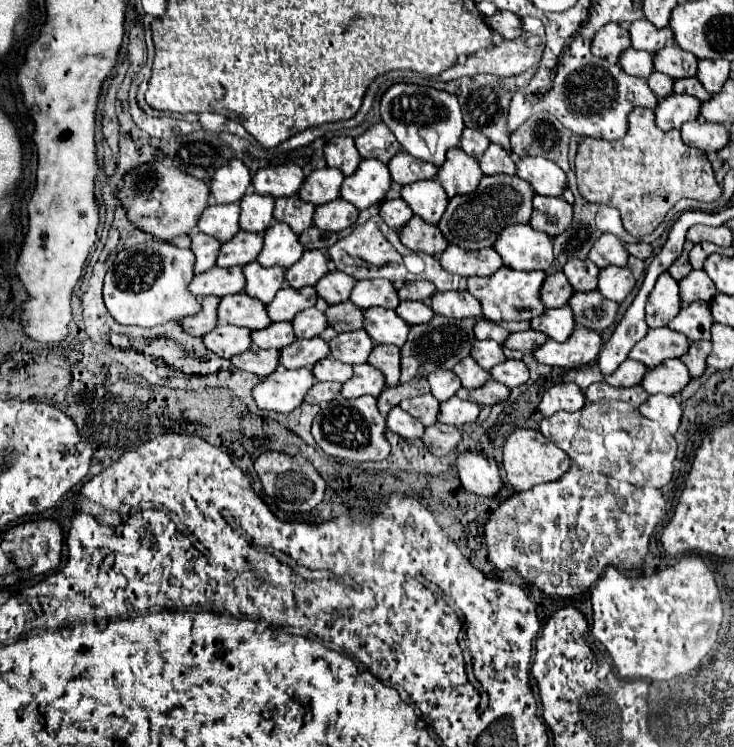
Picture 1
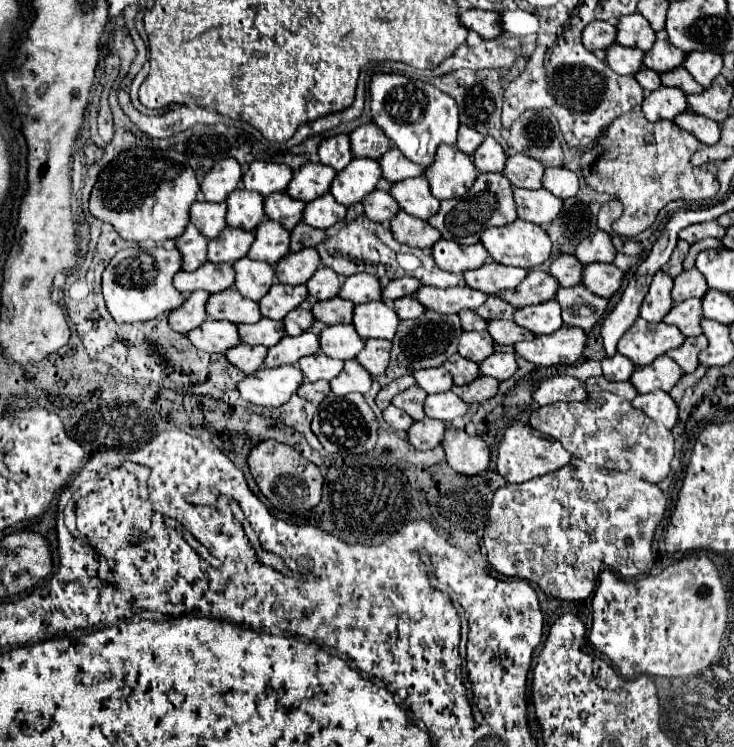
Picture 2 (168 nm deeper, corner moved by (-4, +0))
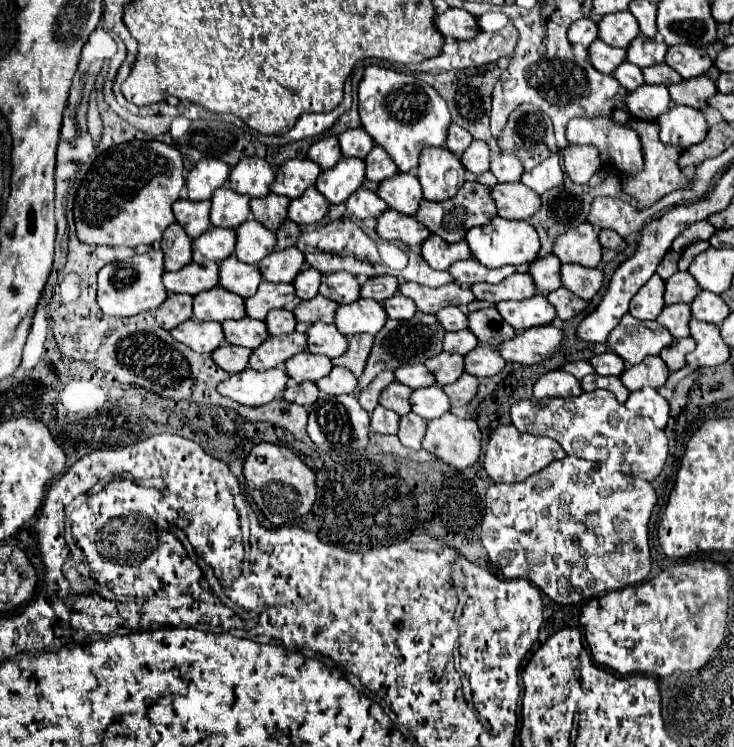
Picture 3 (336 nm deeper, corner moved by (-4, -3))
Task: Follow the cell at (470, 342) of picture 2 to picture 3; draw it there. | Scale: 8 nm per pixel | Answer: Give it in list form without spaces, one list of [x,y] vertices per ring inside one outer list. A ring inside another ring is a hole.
[[[470,330],[446,332],[446,336],[444,336],[444,350],[446,352],[452,352],[452,354],[466,356],[476,346],[478,346],[478,340],[476,340],[474,332],[470,332]]]

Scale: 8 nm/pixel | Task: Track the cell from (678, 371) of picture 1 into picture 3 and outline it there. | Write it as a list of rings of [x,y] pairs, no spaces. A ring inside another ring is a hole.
[[[648,356],[640,364],[628,366],[624,370],[624,376],[620,376],[620,378],[622,378],[624,386],[630,392],[634,392],[634,390],[648,388],[648,386],[658,390],[658,388],[662,388],[666,384],[668,376],[670,376],[670,370],[664,364],[664,360],[660,356]]]

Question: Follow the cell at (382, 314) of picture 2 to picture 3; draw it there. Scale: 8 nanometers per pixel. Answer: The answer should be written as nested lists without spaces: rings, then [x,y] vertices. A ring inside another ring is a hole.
[[[360,298],[352,304],[342,304],[336,310],[336,328],[344,336],[354,336],[354,334],[372,334],[380,332],[384,328],[388,316],[384,312],[384,306],[376,300],[366,300]]]

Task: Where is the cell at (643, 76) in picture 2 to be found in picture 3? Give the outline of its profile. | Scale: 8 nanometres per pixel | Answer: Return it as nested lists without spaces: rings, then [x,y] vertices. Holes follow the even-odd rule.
[[[628,62],[620,64],[620,66],[612,72],[612,76],[616,76],[616,80],[618,80],[626,90],[630,90],[630,92],[636,90],[636,88],[640,88],[640,84],[644,84],[642,70],[636,68],[634,64],[628,64]]]

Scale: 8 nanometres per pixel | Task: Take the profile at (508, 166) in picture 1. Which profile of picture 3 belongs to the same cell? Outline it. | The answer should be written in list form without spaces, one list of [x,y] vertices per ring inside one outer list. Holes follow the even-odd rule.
[[[474,140],[470,148],[460,156],[460,160],[466,170],[480,176],[490,170],[490,148],[484,144],[484,140]]]

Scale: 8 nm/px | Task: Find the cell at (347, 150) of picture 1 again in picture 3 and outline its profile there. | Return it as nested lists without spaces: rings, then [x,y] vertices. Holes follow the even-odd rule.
[[[326,136],[318,142],[314,142],[308,150],[308,158],[314,160],[316,164],[320,164],[322,170],[332,168],[338,160],[340,160],[340,144],[338,144],[338,136]]]

